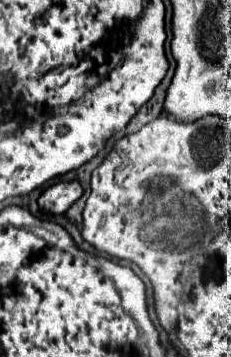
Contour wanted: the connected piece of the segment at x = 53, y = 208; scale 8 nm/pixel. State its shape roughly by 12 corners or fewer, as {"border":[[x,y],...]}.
{"border":[[77,181],[55,183],[39,197],[45,213],[61,215],[83,189]]}

